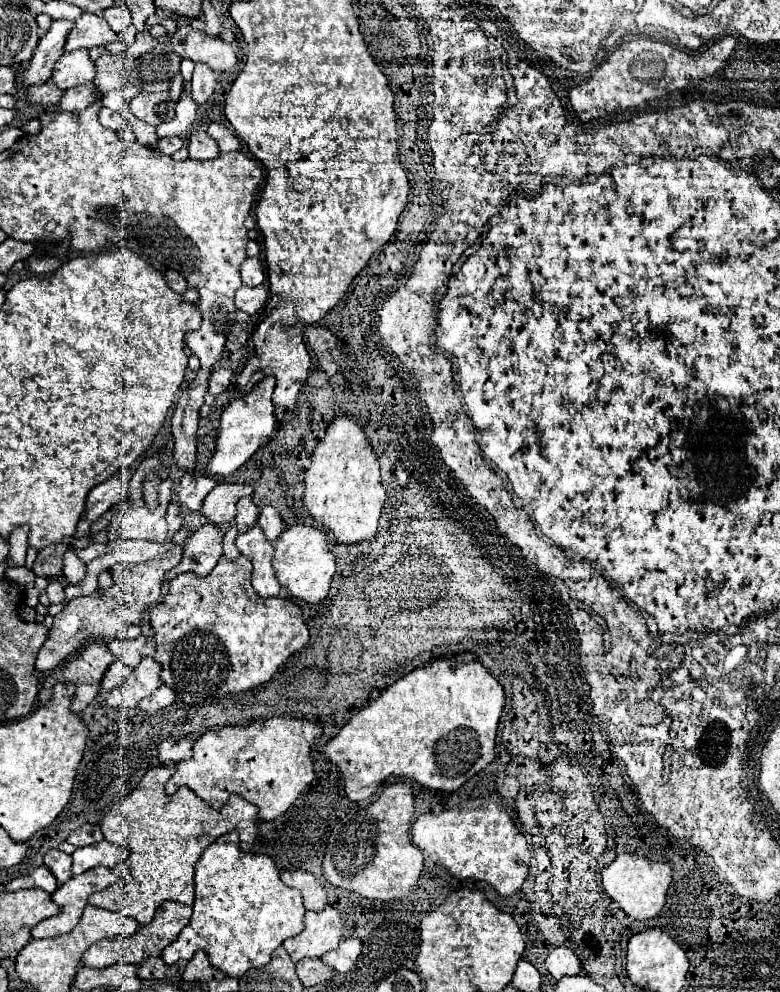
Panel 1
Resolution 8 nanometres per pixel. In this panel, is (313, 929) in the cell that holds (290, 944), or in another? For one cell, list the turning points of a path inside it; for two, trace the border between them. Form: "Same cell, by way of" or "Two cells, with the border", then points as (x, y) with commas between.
Same cell, by way of (302, 938)

